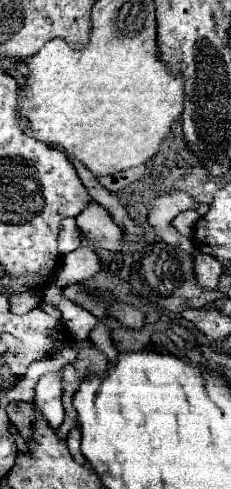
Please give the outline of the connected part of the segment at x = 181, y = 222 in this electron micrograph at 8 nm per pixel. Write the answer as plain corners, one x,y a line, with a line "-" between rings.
187,210
185,212
180,213
172,223
173,226
185,237
192,237
193,235
193,227
195,223
198,221
200,215
196,210

